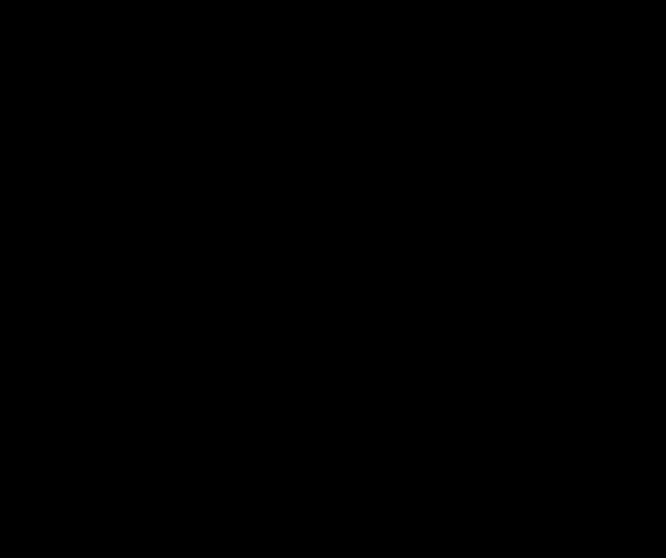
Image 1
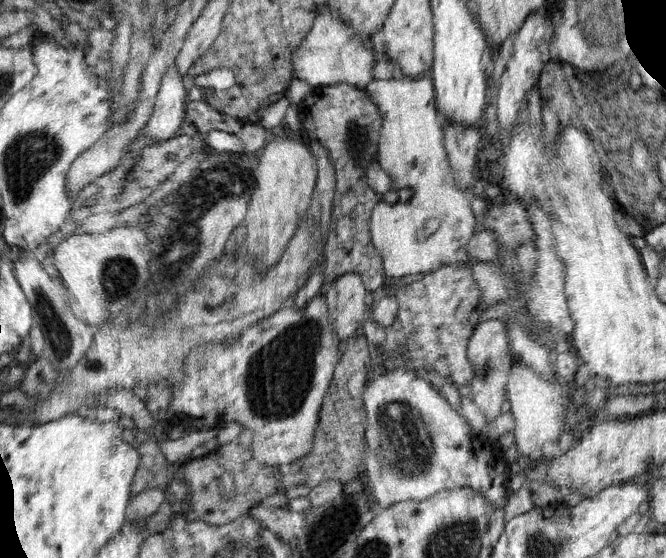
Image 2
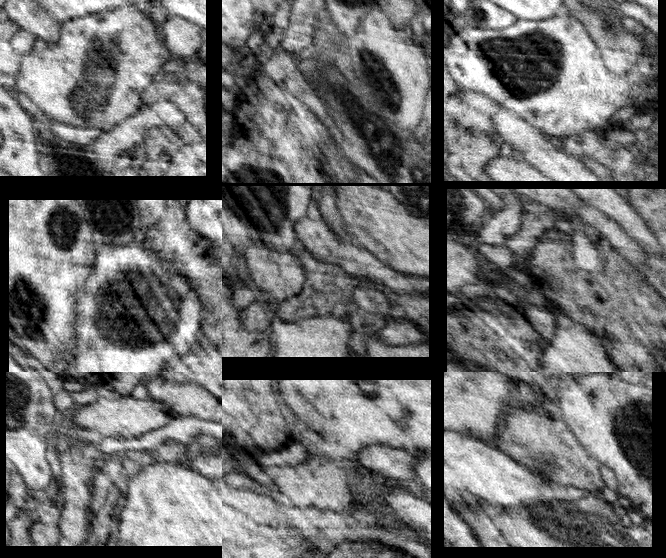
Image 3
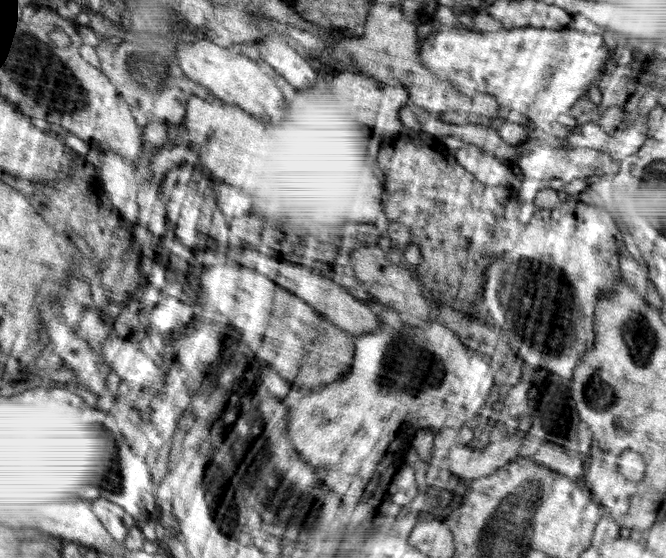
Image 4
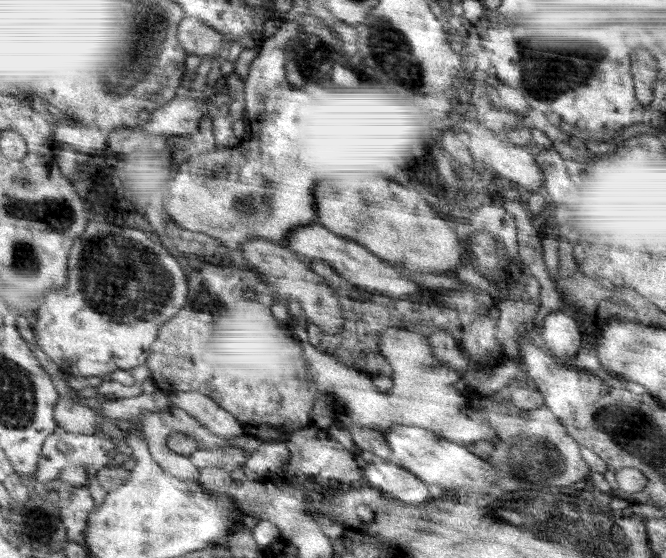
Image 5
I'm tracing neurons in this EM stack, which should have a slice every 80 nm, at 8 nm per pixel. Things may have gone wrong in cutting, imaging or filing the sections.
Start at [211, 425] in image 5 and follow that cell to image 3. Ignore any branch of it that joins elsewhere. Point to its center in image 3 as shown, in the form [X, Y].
[183, 399]

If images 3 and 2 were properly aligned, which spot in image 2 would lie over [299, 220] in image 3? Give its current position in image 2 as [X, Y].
[294, 317]

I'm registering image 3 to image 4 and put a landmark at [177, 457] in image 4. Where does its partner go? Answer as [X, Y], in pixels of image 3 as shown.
[426, 100]

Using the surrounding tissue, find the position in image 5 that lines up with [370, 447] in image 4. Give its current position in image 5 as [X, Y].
[276, 125]

